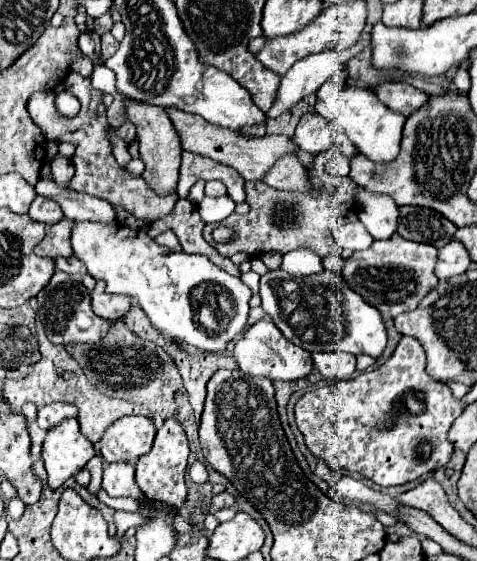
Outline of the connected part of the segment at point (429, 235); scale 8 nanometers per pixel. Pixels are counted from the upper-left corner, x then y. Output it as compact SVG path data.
M400 206L398 234L414 242L428 242L442 248L452 240L456 226L440 212L422 206Z

